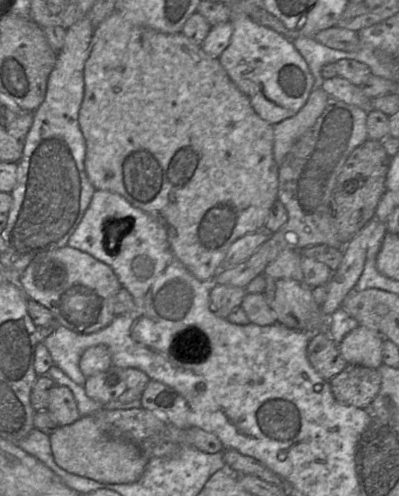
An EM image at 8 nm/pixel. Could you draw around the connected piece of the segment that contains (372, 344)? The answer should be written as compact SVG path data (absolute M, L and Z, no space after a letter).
M357 326L338 344L347 364L377 369L382 364L383 337L364 326Z

